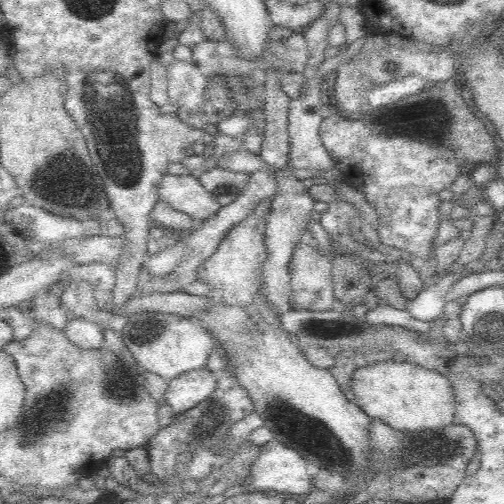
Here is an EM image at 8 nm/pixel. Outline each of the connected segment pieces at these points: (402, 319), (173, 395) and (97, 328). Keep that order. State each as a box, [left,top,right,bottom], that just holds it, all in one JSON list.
[[364,304,434,334],[164,366,218,416],[64,318,104,350]]

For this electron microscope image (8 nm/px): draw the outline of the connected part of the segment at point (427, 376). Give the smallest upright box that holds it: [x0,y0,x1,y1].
[352,362,456,432]

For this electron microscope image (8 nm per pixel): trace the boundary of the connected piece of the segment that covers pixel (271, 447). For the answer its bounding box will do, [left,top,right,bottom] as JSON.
[242,440,312,494]

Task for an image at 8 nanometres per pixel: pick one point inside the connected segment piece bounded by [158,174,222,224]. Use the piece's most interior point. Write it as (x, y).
(184, 193)

